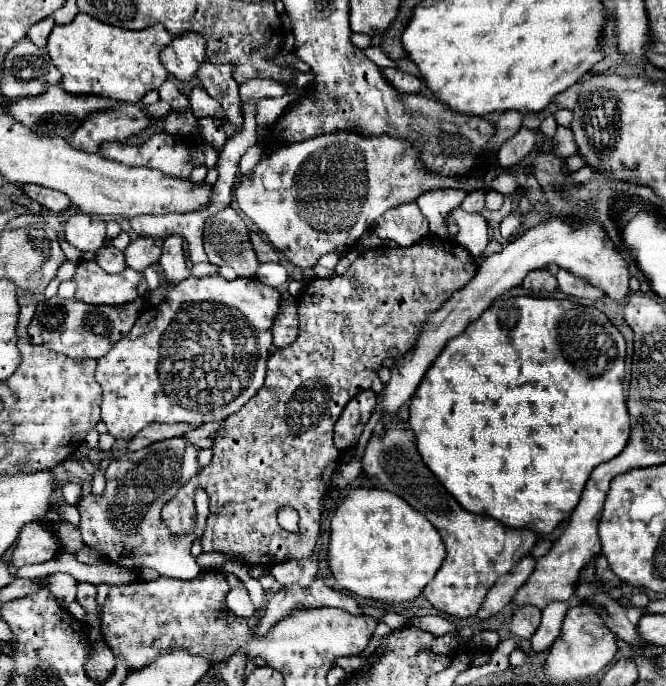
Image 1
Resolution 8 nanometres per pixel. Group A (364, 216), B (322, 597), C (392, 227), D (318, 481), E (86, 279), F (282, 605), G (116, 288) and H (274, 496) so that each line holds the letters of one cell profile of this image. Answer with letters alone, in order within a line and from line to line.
A
B F
C
D H
E G

